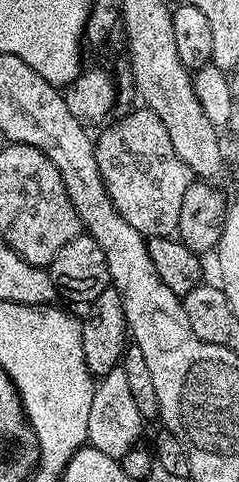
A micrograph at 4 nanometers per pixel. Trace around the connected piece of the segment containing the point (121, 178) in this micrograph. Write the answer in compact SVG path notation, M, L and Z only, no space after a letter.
M138 106L123 120L109 124L96 136L94 153L110 201L124 222L143 236L173 237L178 231L180 202L184 199L184 190L192 183L192 173L172 148L172 138L168 138L164 122L156 118L152 109Z

